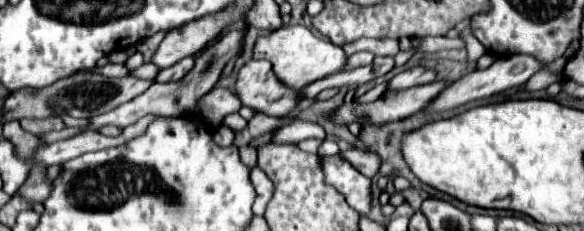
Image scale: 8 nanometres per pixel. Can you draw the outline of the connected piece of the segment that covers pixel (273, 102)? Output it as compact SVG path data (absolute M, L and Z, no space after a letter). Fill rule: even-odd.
M249 60L237 72L237 96L245 106L269 116L285 116L299 102L297 92L287 88L265 60Z

